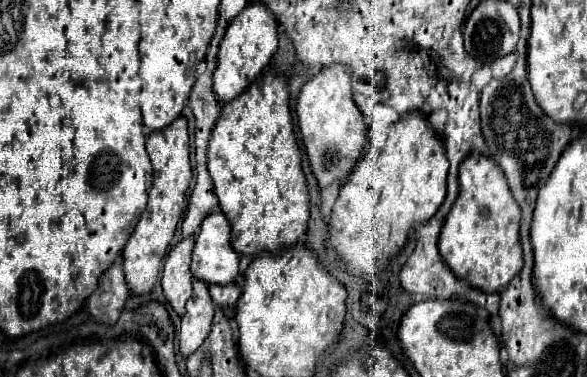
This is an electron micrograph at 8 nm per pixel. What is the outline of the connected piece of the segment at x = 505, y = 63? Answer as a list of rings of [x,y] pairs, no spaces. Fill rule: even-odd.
[[[510,53],[510,55],[502,57],[502,59],[496,59],[496,61],[490,65],[490,67],[492,67],[492,75],[494,75],[494,79],[502,79],[502,77],[506,77],[506,75],[512,71],[514,63],[516,63],[516,55],[514,55],[514,53]]]

